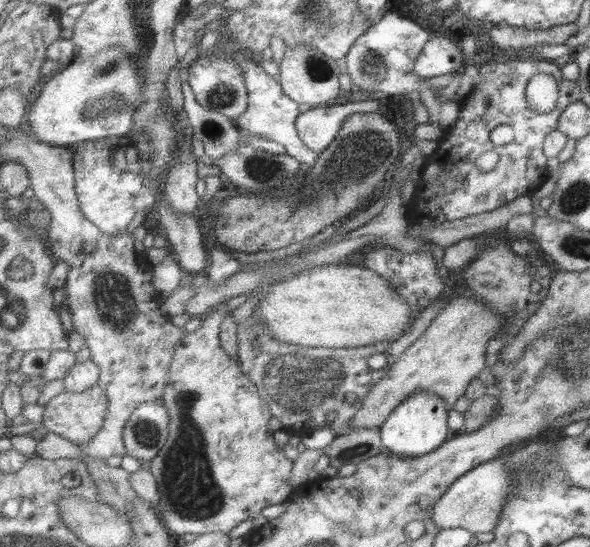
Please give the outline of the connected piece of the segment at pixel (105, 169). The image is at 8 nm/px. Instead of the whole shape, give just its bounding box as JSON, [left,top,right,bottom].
[73,139,157,235]

